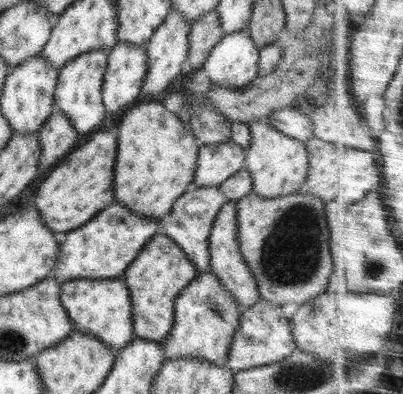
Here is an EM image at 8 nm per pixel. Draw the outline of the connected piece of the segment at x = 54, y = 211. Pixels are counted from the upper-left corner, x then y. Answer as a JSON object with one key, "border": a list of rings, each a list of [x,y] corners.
{"border":[[[95,133],[87,143],[69,152],[59,166],[41,182],[35,194],[35,207],[51,232],[62,236],[87,223],[114,200],[113,177],[117,163],[117,139],[113,133]]]}

